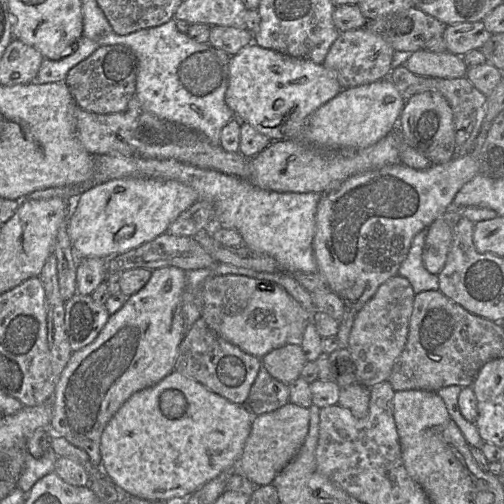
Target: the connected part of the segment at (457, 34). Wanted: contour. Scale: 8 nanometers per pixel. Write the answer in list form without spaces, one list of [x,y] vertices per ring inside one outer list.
[[[479,21],[447,26],[442,37],[447,52],[464,56],[472,50],[480,49],[492,34],[485,28],[484,23]]]

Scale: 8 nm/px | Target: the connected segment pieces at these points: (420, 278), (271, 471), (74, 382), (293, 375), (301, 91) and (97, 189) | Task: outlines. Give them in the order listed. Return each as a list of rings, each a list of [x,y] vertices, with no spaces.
[[[426,229],[414,236],[407,257],[397,272],[398,276],[402,276],[410,282],[415,294],[439,289],[438,275],[428,272],[422,262],[425,237]]]
[[[288,403],[282,408],[254,417],[236,472],[241,472],[257,487],[272,485],[275,477],[297,455],[308,435],[310,411]]]
[[[163,267],[152,271],[147,284],[131,295],[108,322],[97,338],[86,347],[72,352],[71,358],[61,373],[56,386],[50,428],[73,446],[85,451],[94,467],[101,467],[101,435],[115,413],[136,392],[150,388],[174,371],[180,344],[187,328],[181,314],[181,300],[186,288],[186,271],[174,267]]]
[[[286,345],[262,358],[262,365],[273,379],[289,385],[300,377],[307,359],[301,345]]]
[[[251,43],[231,56],[225,101],[241,123],[249,123],[273,142],[301,139],[306,119],[342,90],[335,73],[323,64]]]
[[[113,179],[86,190],[74,200],[75,211],[67,232],[78,260],[110,259],[165,234],[169,226],[199,200],[194,189],[174,180]]]

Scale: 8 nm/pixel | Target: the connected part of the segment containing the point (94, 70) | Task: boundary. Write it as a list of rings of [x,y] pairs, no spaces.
[[[122,44],[101,46],[68,72],[65,83],[82,109],[96,114],[119,113],[135,95],[138,68],[139,60],[132,48]]]

